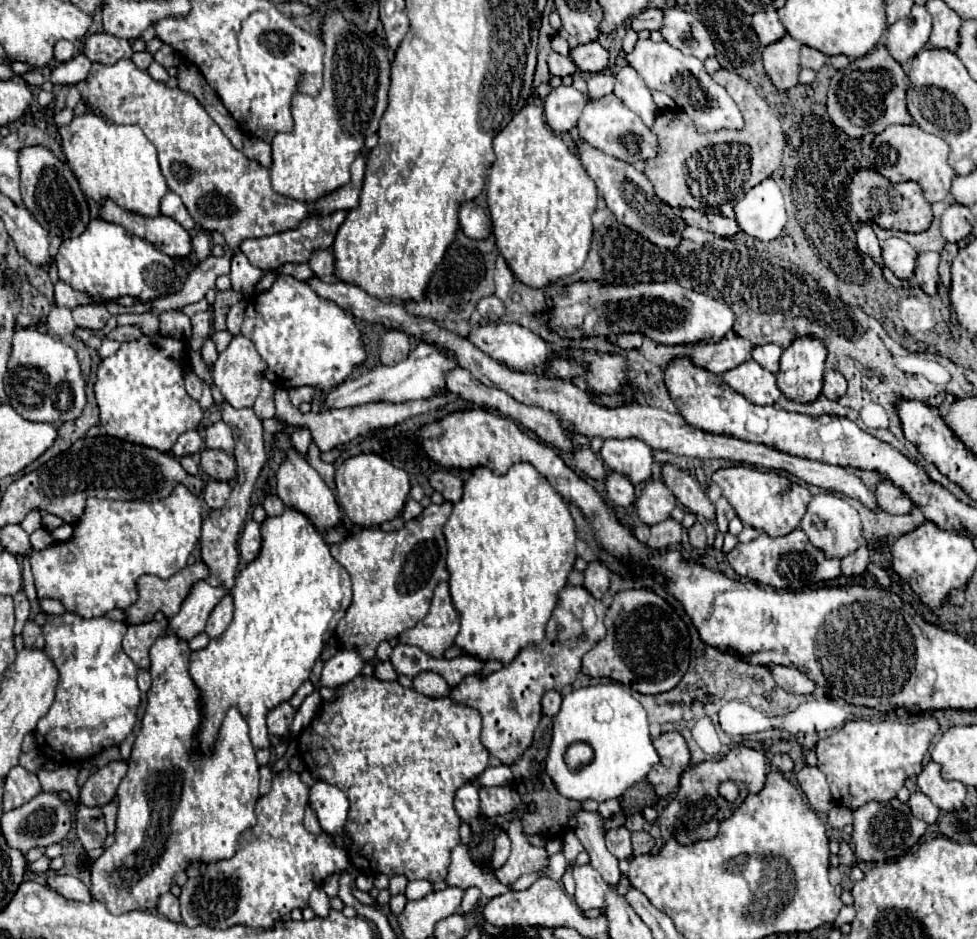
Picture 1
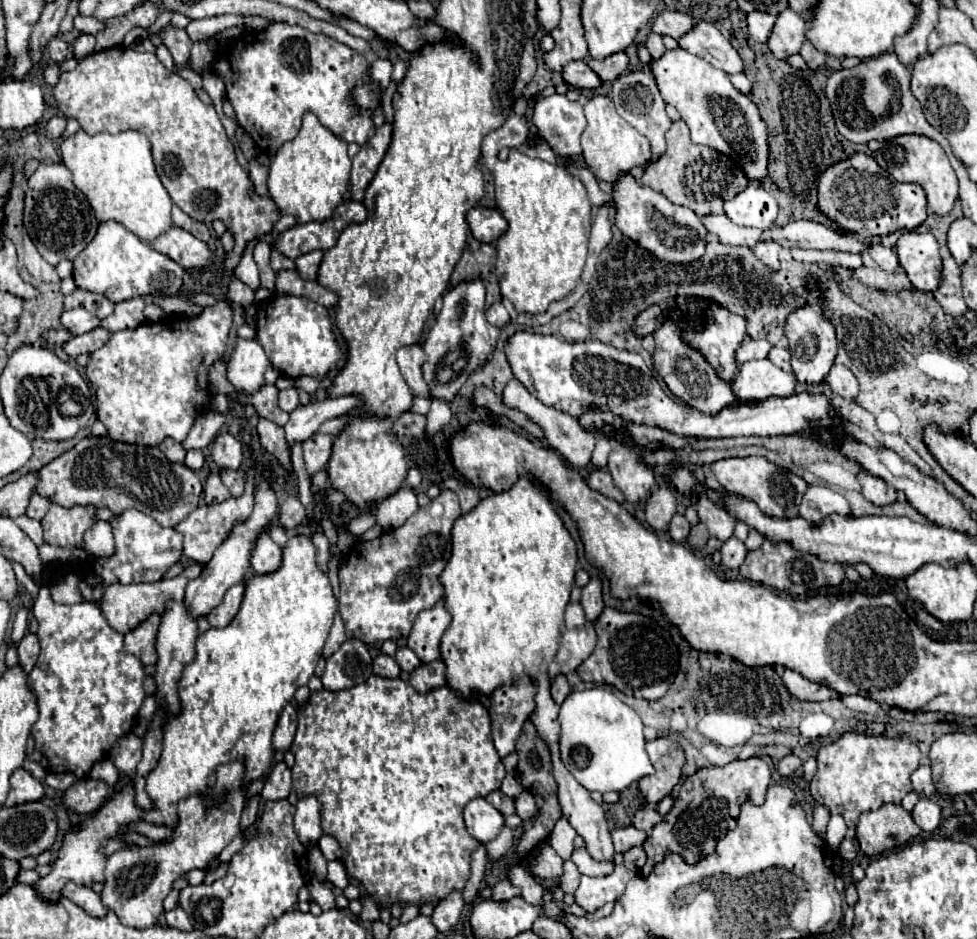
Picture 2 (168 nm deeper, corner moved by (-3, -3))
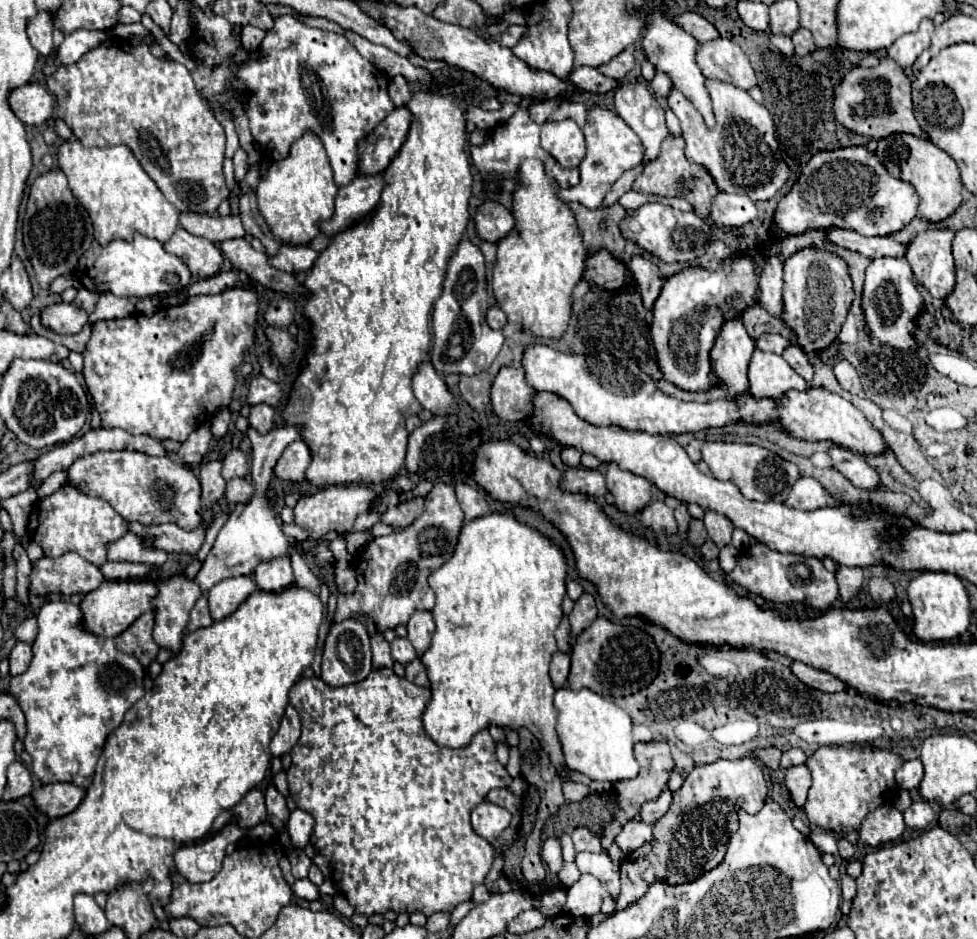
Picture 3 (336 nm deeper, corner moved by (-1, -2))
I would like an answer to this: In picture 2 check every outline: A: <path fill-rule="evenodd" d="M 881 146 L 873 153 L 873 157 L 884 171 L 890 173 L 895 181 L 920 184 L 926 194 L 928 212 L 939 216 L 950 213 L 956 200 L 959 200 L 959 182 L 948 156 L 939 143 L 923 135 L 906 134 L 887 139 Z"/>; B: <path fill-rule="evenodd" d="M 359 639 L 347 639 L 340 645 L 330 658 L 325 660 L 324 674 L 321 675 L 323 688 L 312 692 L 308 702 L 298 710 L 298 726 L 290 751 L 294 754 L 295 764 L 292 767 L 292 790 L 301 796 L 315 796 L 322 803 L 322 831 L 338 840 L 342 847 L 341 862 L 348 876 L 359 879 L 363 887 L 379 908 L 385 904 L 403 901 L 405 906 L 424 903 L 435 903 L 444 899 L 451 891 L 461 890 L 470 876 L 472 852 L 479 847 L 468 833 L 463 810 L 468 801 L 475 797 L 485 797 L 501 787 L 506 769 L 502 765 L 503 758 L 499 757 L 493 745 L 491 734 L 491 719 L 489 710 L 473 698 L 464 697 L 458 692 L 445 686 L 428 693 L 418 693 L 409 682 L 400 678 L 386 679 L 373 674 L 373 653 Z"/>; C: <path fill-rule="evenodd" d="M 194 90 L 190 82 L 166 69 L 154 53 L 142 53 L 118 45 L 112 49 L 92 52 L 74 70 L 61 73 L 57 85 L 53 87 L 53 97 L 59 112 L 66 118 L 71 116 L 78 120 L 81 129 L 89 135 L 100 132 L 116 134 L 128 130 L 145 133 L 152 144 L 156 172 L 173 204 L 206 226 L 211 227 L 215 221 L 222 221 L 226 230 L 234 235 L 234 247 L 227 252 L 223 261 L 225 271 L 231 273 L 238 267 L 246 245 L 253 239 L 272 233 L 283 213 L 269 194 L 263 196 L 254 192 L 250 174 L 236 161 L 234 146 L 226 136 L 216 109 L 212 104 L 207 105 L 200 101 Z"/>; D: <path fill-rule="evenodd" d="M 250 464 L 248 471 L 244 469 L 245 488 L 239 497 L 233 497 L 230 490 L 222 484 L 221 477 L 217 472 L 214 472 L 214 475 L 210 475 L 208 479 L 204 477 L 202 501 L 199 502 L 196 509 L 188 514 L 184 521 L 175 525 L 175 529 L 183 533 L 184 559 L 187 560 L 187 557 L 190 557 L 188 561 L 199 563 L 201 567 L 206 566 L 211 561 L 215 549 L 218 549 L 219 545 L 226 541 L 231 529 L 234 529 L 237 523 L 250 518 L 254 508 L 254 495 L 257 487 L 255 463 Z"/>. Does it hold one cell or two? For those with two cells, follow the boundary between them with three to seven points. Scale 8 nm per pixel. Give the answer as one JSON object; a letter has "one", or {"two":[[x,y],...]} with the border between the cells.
{"A":"one","B":{"two":[[373,674],[366,680],[342,690],[332,691],[322,688]]},"C":"one","D":{"two":[[233,497],[221,502],[206,503],[202,501]]}}

